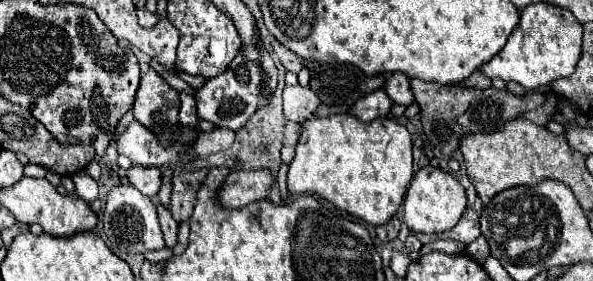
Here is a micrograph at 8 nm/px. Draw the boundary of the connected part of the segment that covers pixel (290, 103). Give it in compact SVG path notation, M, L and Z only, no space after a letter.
M285 85L283 89L283 113L287 121L303 123L319 107L319 97L301 85Z

